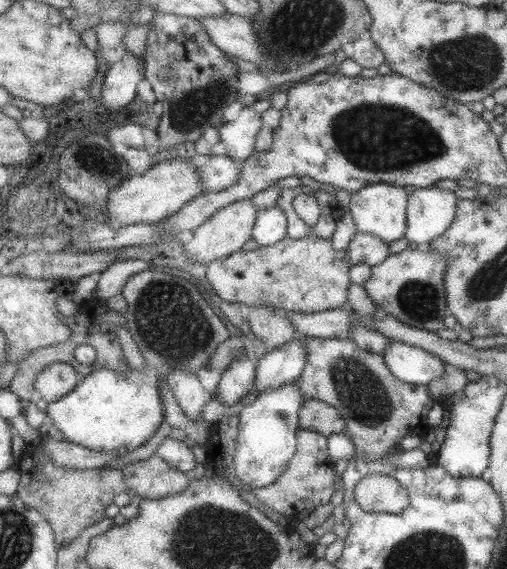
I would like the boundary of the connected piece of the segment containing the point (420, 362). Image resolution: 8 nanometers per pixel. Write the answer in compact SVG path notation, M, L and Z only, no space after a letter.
M388 338L382 358L387 369L405 383L435 388L437 379L443 373L443 361L436 355L396 339Z

